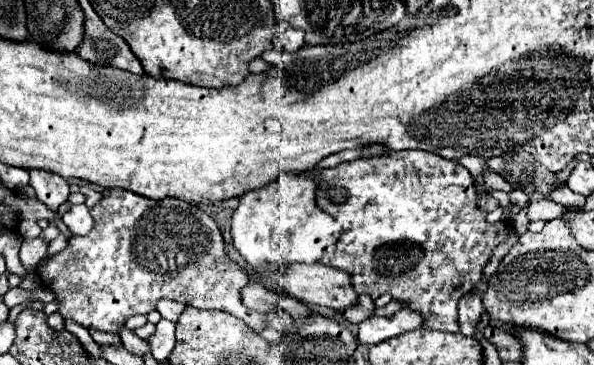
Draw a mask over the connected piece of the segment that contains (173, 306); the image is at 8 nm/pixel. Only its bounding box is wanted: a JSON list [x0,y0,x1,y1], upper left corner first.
[157,299,185,323]

